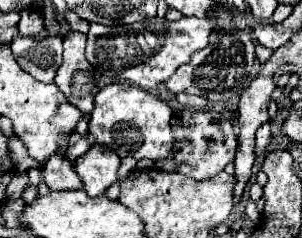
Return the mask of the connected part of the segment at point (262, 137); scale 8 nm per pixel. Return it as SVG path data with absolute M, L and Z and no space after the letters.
M266 122L256 132L256 156L258 158L264 158L266 156L268 148L270 148L270 140L272 140L272 136L270 136L270 124Z

